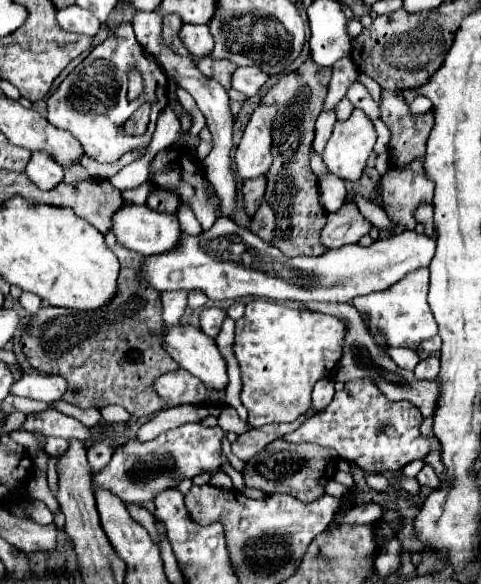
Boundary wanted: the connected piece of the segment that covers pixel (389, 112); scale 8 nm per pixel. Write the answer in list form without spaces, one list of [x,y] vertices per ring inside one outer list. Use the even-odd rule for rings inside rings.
[[[382,92],[380,118],[390,130],[390,166],[404,168],[426,152],[426,140],[432,130],[432,112],[414,116],[404,102],[402,92]]]

